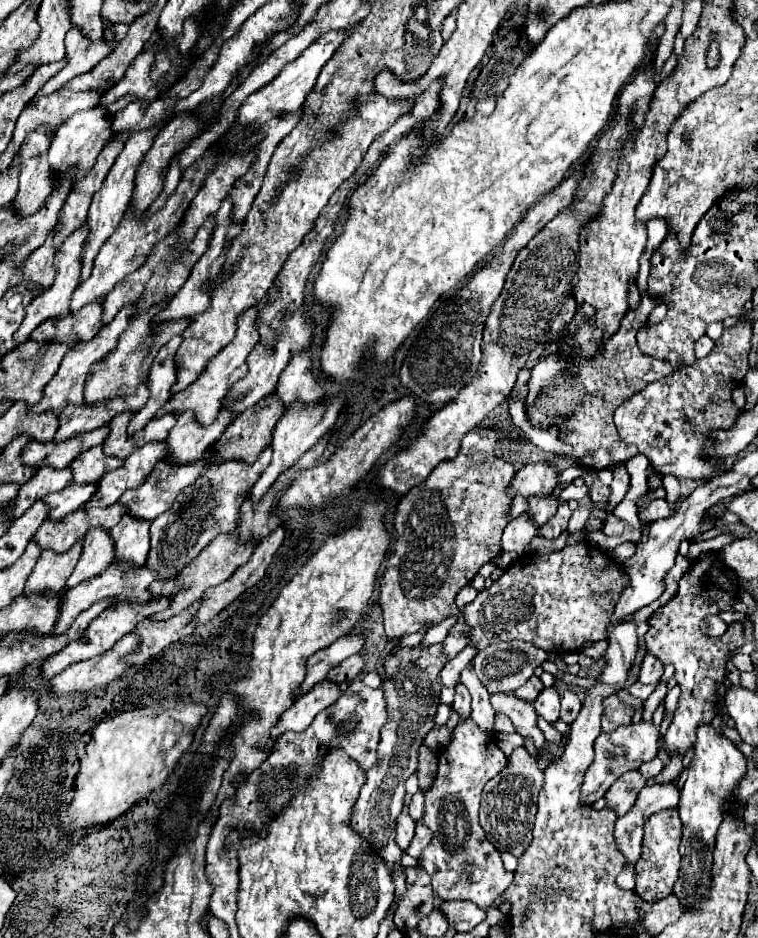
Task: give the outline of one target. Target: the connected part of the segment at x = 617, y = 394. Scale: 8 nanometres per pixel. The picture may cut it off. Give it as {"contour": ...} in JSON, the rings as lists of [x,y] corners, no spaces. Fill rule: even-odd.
{"contour":[[[649,291],[641,295],[641,305],[637,311],[625,313],[621,319],[619,331],[605,343],[605,349],[595,361],[573,361],[567,363],[559,355],[549,355],[541,359],[529,379],[529,393],[525,399],[527,415],[531,423],[541,423],[539,427],[547,427],[557,423],[561,427],[569,427],[569,443],[573,445],[573,457],[581,463],[585,471],[601,471],[605,467],[615,467],[617,463],[625,463],[637,455],[635,445],[627,445],[621,441],[613,413],[633,393],[645,389],[647,383],[659,381],[673,373],[673,367],[665,361],[657,361],[639,351],[635,343],[635,335],[645,327],[647,315],[655,309],[657,299]]]}

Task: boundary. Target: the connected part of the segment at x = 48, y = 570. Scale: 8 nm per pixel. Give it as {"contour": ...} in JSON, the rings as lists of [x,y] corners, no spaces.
{"contour":[[[77,541],[69,551],[55,553],[51,549],[45,549],[41,557],[37,559],[37,565],[33,567],[33,573],[29,575],[25,583],[25,593],[57,593],[65,583],[71,571],[75,569],[79,557],[83,551],[83,543]]]}

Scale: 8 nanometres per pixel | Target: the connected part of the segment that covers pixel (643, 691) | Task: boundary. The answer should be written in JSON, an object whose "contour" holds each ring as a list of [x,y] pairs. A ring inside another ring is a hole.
{"contour":[[[639,681],[627,687],[627,691],[629,691],[633,697],[641,699],[641,701],[645,701],[645,699],[653,693],[653,689],[655,689],[655,687],[651,687],[651,685],[643,685],[643,683],[639,683]]]}

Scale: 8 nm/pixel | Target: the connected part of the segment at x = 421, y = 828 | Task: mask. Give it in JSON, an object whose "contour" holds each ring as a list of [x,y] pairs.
{"contour":[[[417,823],[415,837],[413,837],[413,841],[411,841],[409,849],[407,849],[407,855],[411,855],[411,857],[419,859],[421,851],[423,851],[423,849],[425,849],[425,847],[431,843],[431,839],[433,839],[433,833],[431,833],[431,829],[429,829],[429,827],[425,827],[423,823]]]}

